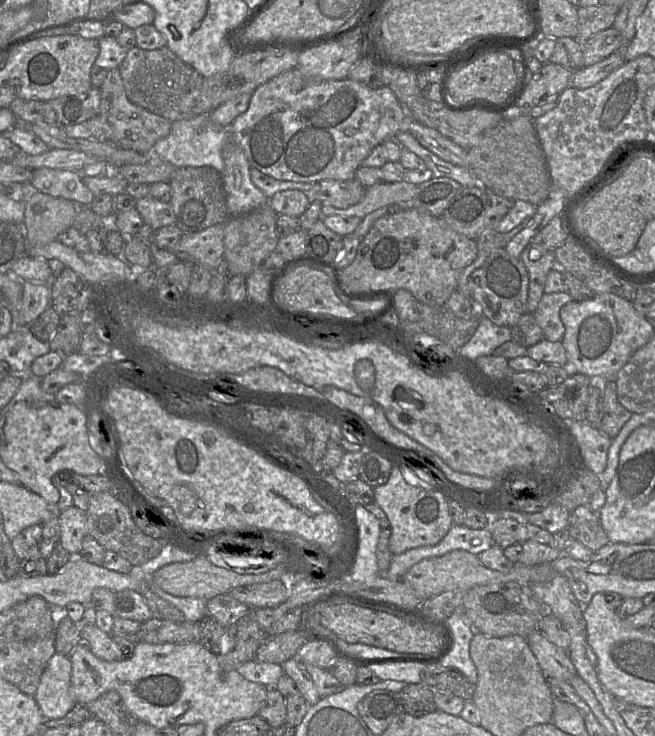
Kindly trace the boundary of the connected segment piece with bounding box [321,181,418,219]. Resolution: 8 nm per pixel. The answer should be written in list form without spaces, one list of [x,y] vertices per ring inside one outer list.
[[[406,181],[380,182],[374,186],[366,187],[363,199],[347,209],[324,205],[321,210],[321,219],[330,215],[355,216],[362,219],[379,208],[411,200],[417,194],[417,190],[418,185]]]

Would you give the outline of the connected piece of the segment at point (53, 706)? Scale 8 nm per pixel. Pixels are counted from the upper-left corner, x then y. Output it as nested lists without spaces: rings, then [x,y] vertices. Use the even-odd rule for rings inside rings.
[[[56,652],[43,672],[34,696],[45,720],[61,719],[76,704],[70,695],[71,673],[70,656]]]

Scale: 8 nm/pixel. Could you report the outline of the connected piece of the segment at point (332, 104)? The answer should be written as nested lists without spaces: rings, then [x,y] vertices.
[[[297,67],[284,71],[260,85],[252,93],[252,98],[246,112],[239,115],[230,126],[230,138],[244,151],[251,167],[256,168],[262,173],[277,180],[305,183],[319,183],[322,180],[349,181],[355,179],[356,170],[362,165],[363,161],[369,156],[371,151],[387,139],[395,138],[395,135],[399,132],[407,132],[412,134],[423,147],[437,155],[442,160],[455,166],[469,167],[468,151],[446,138],[438,131],[415,120],[407,106],[399,102],[396,95],[389,87],[382,86],[380,88],[373,89],[366,84],[351,80],[349,78],[343,80],[309,79]]]

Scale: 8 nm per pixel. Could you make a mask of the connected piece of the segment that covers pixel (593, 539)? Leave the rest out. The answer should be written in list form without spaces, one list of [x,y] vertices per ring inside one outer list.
[[[589,505],[578,506],[570,512],[568,529],[572,539],[594,552],[610,542],[598,512],[591,510]]]

